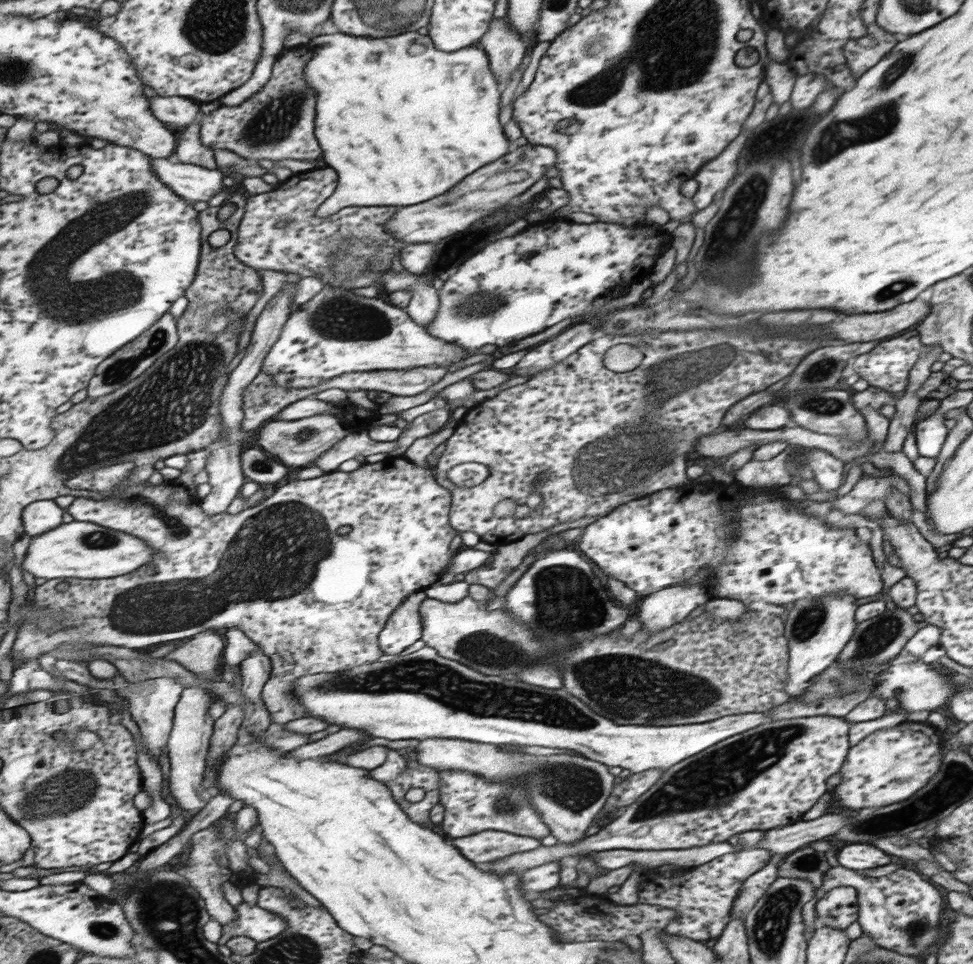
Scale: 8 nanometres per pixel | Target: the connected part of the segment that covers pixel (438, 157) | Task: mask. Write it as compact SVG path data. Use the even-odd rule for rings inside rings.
M417 31L397 34L391 38L355 38L349 34L329 34L319 36L309 44L312 51L310 64L305 66L305 78L319 90L319 142L323 146L326 166L331 166L338 172L338 189L326 202L317 210L317 217L327 218L335 213L341 212L352 206L411 206L425 202L429 198L435 198L439 194L446 194L447 190L455 188L463 182L469 174L482 166L497 161L503 154L511 154L514 143L511 141L511 134L507 134L507 126L503 126L503 81L494 76L490 68L491 54L483 51L483 46L467 46L466 48L453 52L441 51L434 47L432 40L427 35L418 34Z

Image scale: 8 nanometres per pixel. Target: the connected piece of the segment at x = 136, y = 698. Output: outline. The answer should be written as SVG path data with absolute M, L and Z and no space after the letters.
M117 676L113 680L103 680L101 686L107 688L107 690L115 688L121 696L131 700L129 712L139 726L140 738L143 739L149 753L153 753L153 757L158 761L161 751L168 750L170 734L174 727L176 706L179 704L182 692L185 689L183 684L179 684L177 678L171 677L161 677L137 683L121 678L121 682L119 682L119 676Z

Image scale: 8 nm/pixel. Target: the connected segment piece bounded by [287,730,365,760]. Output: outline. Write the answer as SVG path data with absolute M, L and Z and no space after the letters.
M341 730L333 736L327 736L315 744L307 744L307 746L301 746L293 752L287 754L287 758L293 758L293 760L305 760L305 758L317 758L317 756L327 756L327 754L335 754L351 744L357 744L365 740L365 736L359 732L359 730Z

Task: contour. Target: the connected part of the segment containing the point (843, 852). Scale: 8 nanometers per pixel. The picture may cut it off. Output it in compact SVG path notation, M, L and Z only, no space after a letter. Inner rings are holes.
M867 844L845 845L839 851L835 851L835 856L840 866L853 871L886 866L890 862L890 856Z

